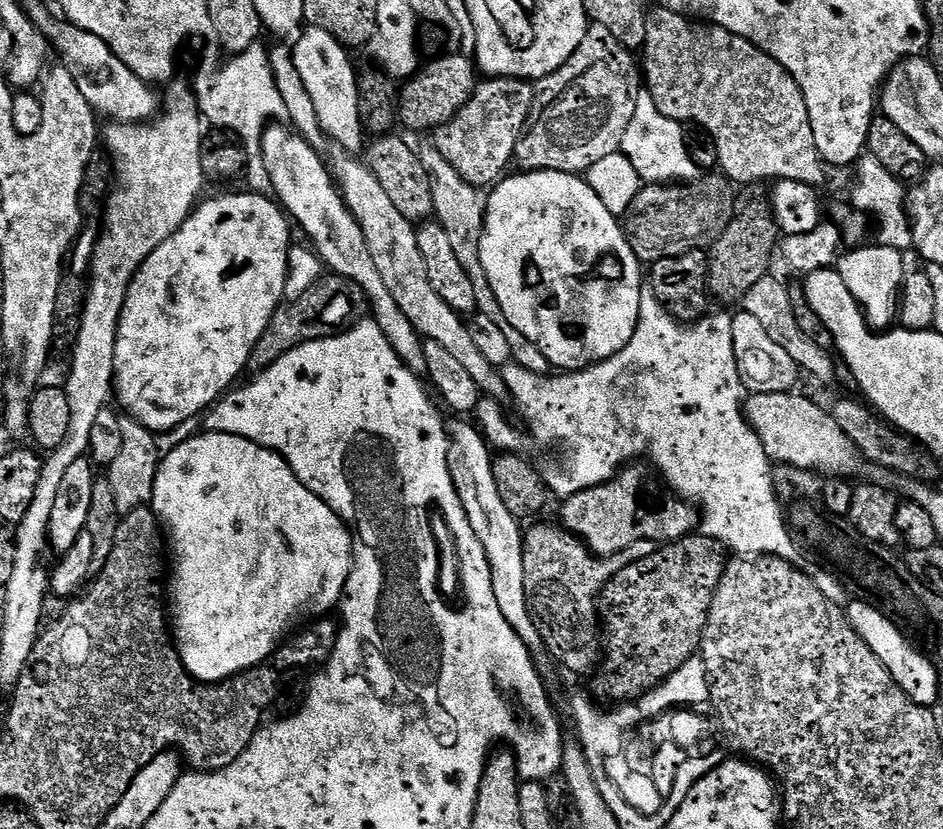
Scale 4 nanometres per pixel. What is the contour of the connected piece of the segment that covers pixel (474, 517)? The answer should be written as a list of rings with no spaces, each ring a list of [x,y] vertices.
[[[456,418],[447,425],[448,429],[448,469],[453,479],[458,498],[461,499],[466,517],[470,520],[475,537],[482,542],[486,559],[490,564],[491,581],[494,586],[495,601],[502,612],[502,618],[513,628],[518,638],[529,648],[529,654],[537,665],[549,663],[548,647],[542,642],[542,634],[538,634],[538,626],[534,626],[532,615],[528,609],[526,598],[526,566],[524,565],[524,532],[521,521],[516,519],[510,510],[506,510],[506,502],[502,502],[502,494],[498,494],[498,482],[494,482],[493,449],[490,447],[481,429],[475,423],[467,424],[467,419]]]

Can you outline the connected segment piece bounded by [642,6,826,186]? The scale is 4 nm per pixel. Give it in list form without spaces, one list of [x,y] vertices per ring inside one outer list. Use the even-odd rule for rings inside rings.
[[[663,6],[657,8],[657,12],[649,11],[644,21],[646,38],[642,49],[642,55],[644,55],[644,60],[642,56],[642,72],[646,77],[647,91],[652,91],[652,100],[656,103],[655,111],[659,115],[668,116],[679,122],[693,120],[691,122],[693,125],[711,132],[720,155],[719,171],[737,185],[752,186],[757,182],[764,182],[760,180],[770,180],[770,182],[793,180],[794,182],[820,186],[820,183],[824,180],[826,165],[824,159],[818,154],[818,146],[814,146],[814,130],[810,126],[810,114],[806,110],[804,95],[800,87],[797,86],[795,78],[773,56],[766,55],[761,48],[756,47],[749,40],[743,40],[741,36],[736,36],[732,32],[725,30],[725,28],[715,27],[708,22],[697,22],[686,16],[683,16],[681,20],[676,20],[679,15],[677,12],[672,12],[669,8]]]

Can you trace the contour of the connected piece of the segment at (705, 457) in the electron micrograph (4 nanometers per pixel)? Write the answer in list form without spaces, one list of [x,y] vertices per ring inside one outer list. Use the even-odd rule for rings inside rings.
[[[650,286],[641,287],[640,317],[638,318],[638,326],[634,330],[634,338],[630,338],[628,345],[617,356],[611,356],[609,360],[604,360],[600,364],[594,364],[577,372],[564,372],[554,375],[536,374],[512,362],[503,369],[504,385],[510,391],[510,394],[512,392],[521,414],[528,420],[533,438],[542,446],[562,446],[567,450],[568,472],[558,472],[556,470],[547,472],[546,470],[543,473],[544,483],[549,488],[549,491],[555,497],[556,495],[560,497],[561,501],[566,502],[574,494],[585,492],[586,489],[596,488],[599,484],[605,484],[608,480],[613,479],[621,467],[625,467],[629,462],[636,462],[643,458],[653,469],[655,469],[654,467],[657,468],[655,471],[663,477],[671,491],[675,492],[680,499],[687,500],[689,504],[698,509],[701,515],[698,525],[699,535],[714,538],[719,544],[723,544],[725,549],[732,551],[733,548],[736,551],[733,553],[740,558],[777,556],[779,560],[799,561],[799,556],[802,556],[801,549],[796,541],[793,540],[791,532],[788,531],[785,505],[782,503],[781,497],[780,500],[776,497],[778,489],[773,480],[773,461],[768,459],[758,434],[754,434],[754,430],[749,426],[748,420],[744,416],[746,389],[744,387],[744,379],[740,377],[738,362],[734,354],[732,316],[729,313],[714,312],[705,315],[695,322],[675,320],[661,306],[660,299],[656,297],[654,290]]]

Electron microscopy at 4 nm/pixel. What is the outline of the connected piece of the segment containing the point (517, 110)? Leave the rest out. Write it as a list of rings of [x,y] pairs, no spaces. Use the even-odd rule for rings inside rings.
[[[504,80],[502,86],[504,92],[499,92],[496,88],[488,88],[485,92],[477,91],[453,120],[434,132],[435,151],[457,171],[461,181],[477,190],[495,185],[509,171],[508,163],[513,163],[516,144],[529,123],[530,109],[534,104],[534,88],[531,83]]]

